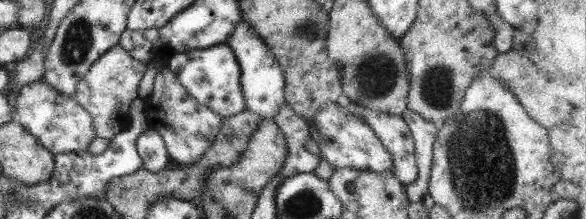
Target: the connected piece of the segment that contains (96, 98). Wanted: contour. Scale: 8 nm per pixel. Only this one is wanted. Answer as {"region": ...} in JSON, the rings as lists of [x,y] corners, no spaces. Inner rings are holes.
{"region":[[[119,44],[112,46],[90,67],[88,73],[79,81],[74,100],[92,116],[95,137],[114,139],[115,135],[130,127],[129,109],[132,101],[138,98],[138,85],[148,63],[134,59]]]}

